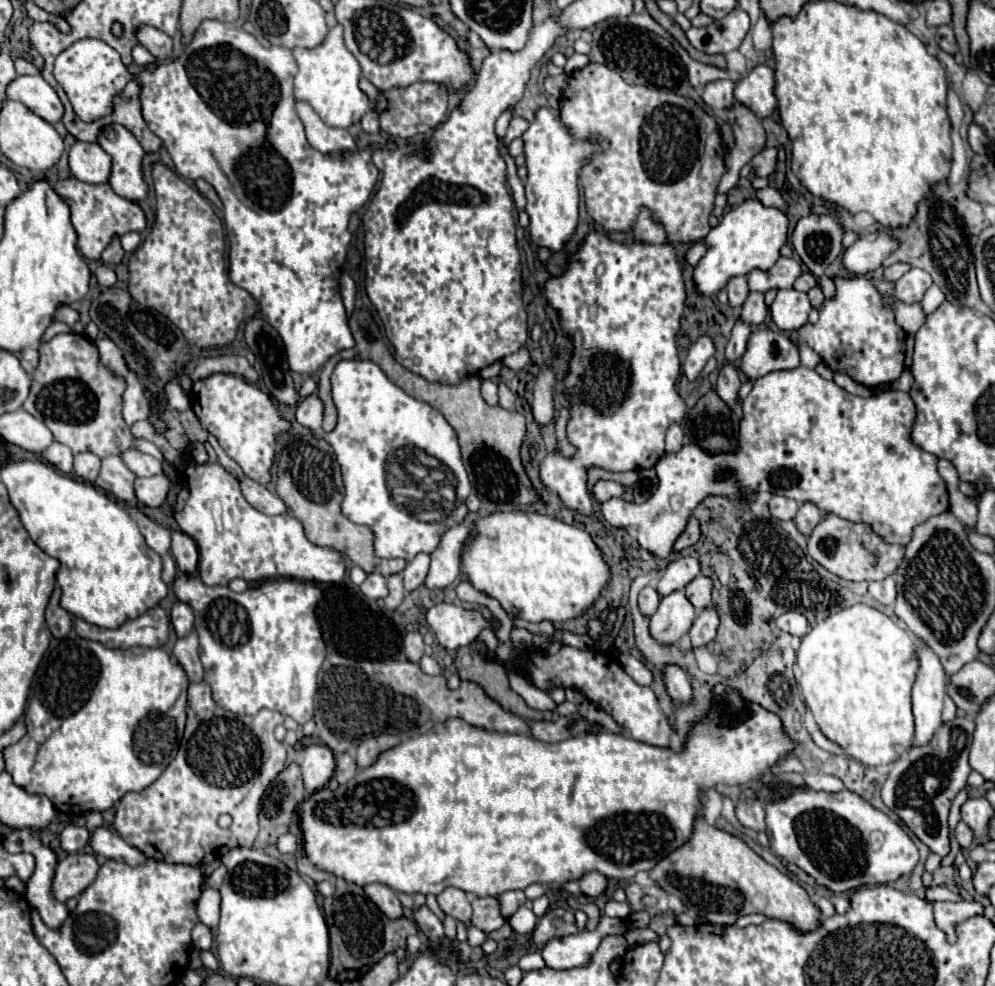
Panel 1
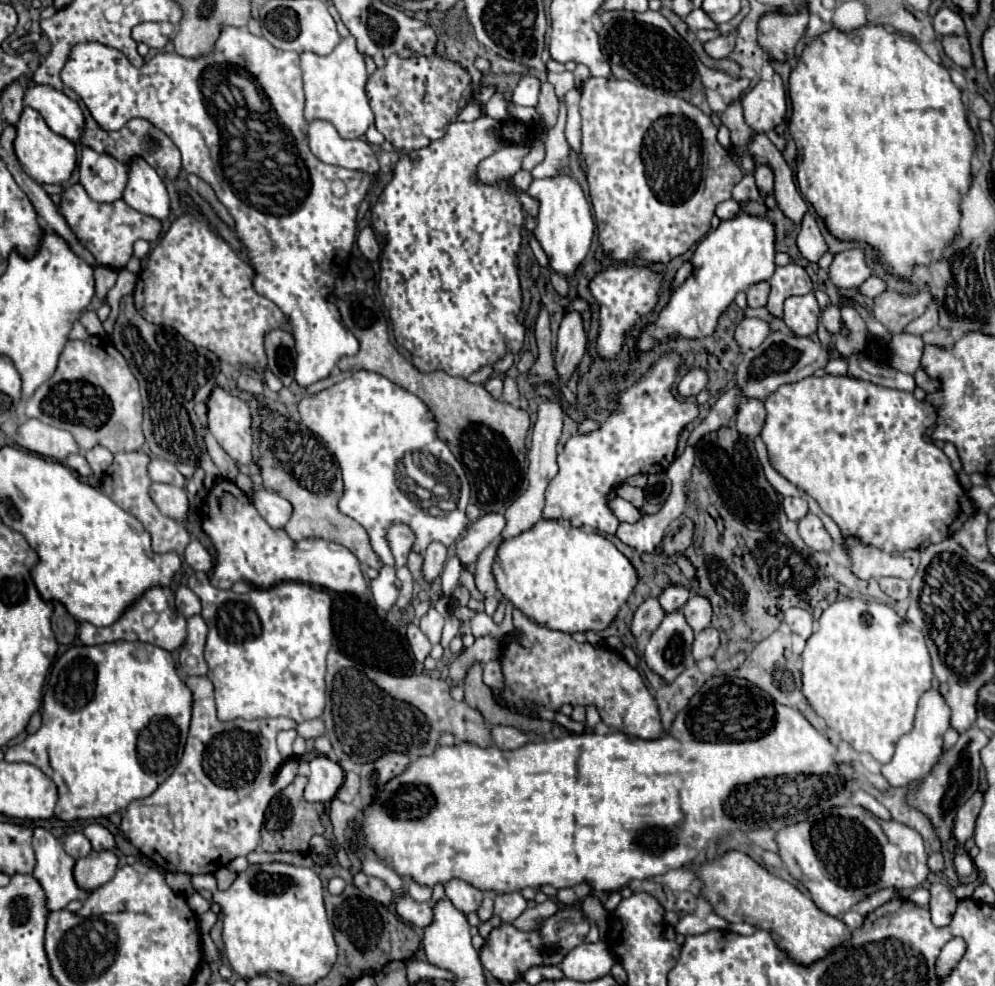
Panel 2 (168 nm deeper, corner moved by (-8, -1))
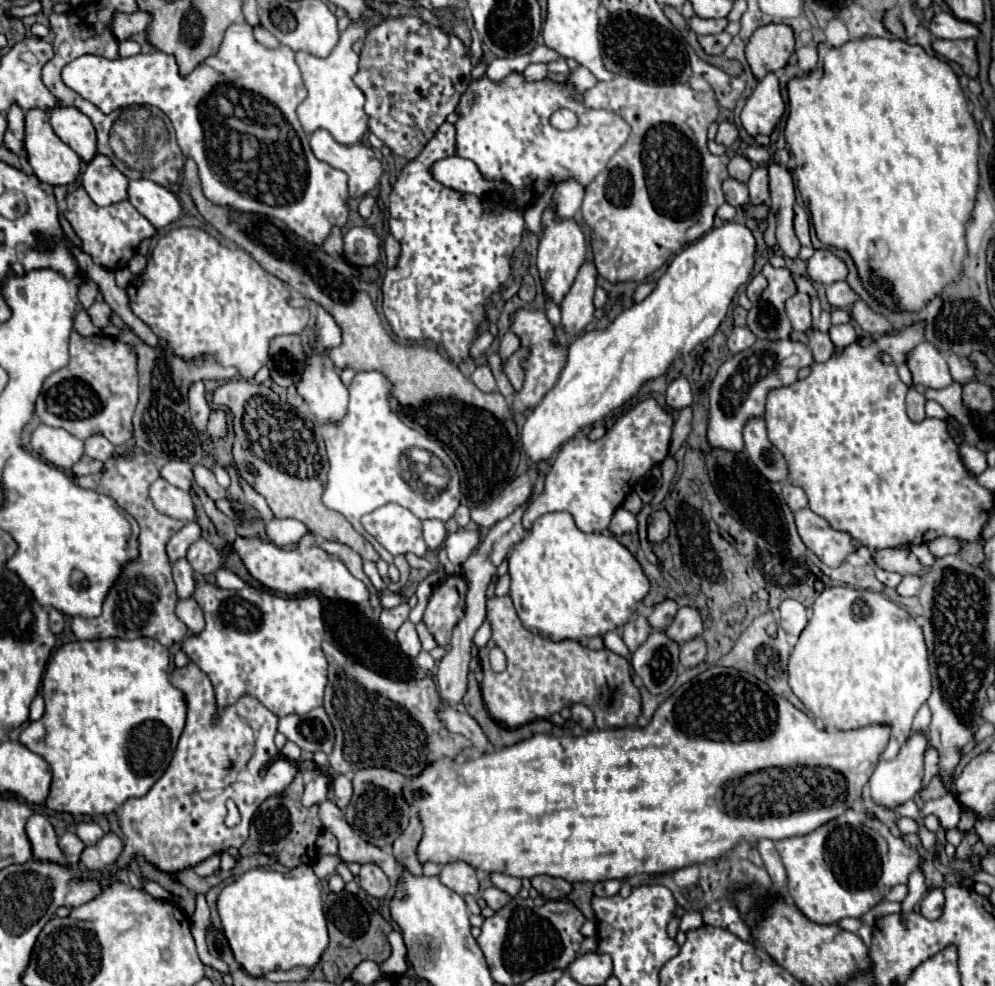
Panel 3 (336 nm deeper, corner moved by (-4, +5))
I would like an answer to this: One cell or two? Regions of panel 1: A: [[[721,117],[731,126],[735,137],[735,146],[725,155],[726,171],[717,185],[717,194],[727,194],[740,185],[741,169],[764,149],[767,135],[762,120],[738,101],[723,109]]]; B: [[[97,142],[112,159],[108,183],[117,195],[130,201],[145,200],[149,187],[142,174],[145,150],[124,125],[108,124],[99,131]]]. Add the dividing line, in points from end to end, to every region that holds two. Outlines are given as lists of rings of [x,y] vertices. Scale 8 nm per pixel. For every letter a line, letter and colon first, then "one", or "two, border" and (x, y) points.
A: one
B: one

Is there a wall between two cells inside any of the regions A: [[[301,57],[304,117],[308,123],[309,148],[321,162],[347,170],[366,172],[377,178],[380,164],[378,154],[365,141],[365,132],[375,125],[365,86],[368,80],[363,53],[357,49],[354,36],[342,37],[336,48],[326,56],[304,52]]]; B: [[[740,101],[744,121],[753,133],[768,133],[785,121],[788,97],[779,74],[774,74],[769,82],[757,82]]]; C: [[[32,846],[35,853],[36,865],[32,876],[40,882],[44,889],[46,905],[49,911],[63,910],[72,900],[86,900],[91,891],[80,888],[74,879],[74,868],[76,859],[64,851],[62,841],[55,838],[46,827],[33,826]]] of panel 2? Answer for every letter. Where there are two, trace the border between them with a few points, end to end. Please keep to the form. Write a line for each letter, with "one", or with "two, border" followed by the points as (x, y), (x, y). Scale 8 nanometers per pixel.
A: two, border (308, 123), (313, 119), (323, 119), (344, 138), (363, 138)
B: one
C: one

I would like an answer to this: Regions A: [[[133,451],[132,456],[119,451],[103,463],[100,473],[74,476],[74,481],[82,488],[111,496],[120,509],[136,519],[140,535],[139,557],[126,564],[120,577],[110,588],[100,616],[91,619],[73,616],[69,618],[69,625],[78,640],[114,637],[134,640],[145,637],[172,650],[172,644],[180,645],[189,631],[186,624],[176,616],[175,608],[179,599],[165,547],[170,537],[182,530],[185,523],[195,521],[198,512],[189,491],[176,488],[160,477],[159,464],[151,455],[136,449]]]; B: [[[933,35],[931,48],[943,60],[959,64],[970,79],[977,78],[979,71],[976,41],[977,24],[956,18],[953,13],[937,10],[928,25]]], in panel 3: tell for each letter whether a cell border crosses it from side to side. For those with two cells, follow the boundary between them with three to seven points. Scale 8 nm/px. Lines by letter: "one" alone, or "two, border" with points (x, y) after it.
A: two, border (160, 477), (148, 487), (148, 495), (151, 502), (165, 515), (180, 519), (184, 523)
B: two, border (933, 38), (958, 39), (971, 37), (974, 39)

